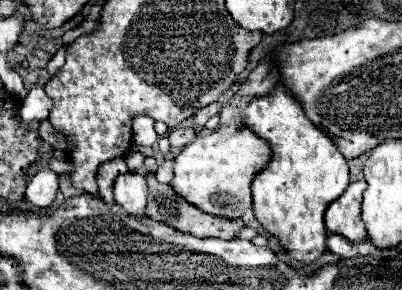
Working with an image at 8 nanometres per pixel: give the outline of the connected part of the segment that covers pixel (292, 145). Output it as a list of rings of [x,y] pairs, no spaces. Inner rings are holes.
[[[277,86],[269,96],[255,98],[243,108],[243,122],[269,140],[273,158],[269,168],[253,180],[253,214],[265,232],[281,242],[281,248],[297,262],[313,264],[327,250],[323,214],[349,186],[349,166],[333,140],[305,118],[291,92]]]

